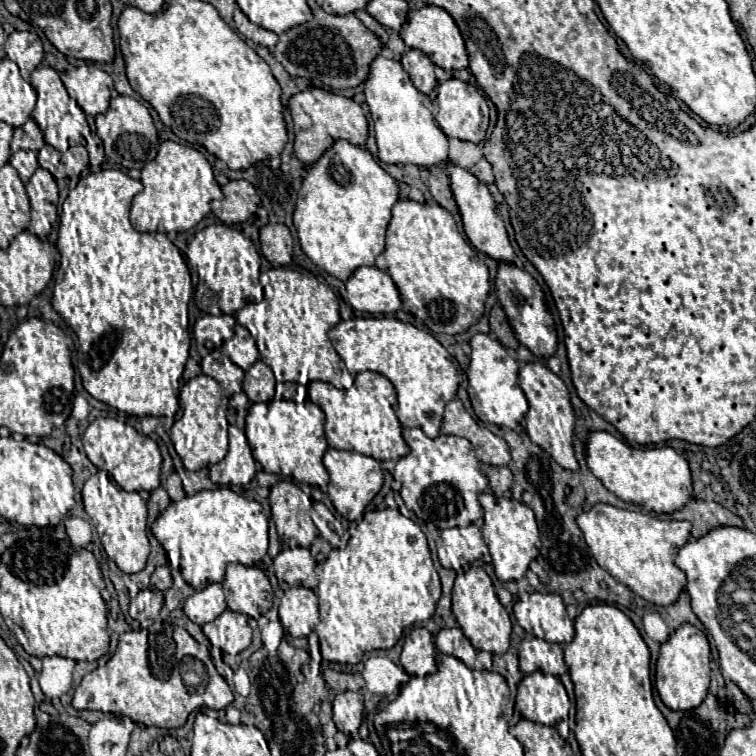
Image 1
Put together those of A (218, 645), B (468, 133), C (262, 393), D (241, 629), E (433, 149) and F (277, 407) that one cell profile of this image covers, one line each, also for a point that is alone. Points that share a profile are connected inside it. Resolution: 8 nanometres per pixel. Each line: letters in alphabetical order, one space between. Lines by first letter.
A D
B
C
E
F

